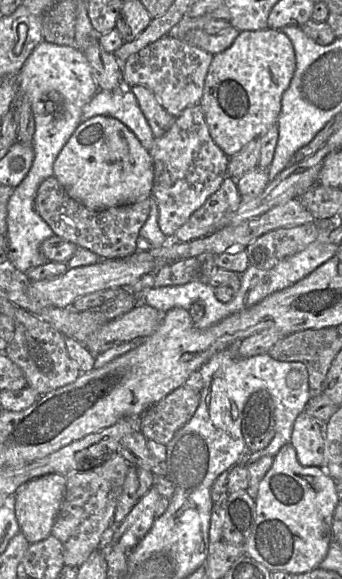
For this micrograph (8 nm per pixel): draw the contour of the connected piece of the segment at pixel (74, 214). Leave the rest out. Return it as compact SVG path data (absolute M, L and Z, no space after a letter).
M53 175L38 187L35 209L55 235L97 254L101 259L124 259L138 251L137 239L148 219L151 198L152 196L136 203L95 211L72 199Z

